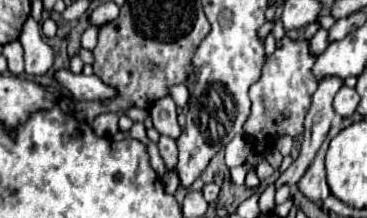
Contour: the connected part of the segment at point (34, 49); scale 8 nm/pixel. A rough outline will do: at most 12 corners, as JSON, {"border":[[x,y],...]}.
{"border":[[28,17],[18,41],[24,47],[26,75],[46,75],[54,51]]}

